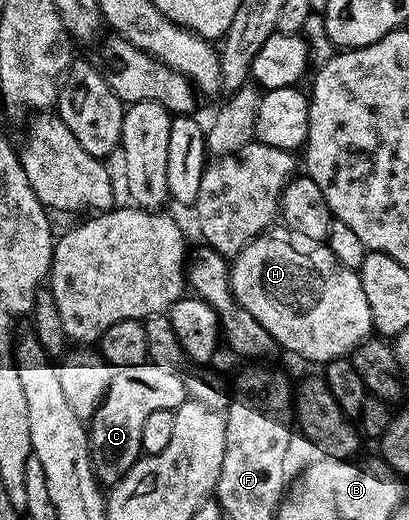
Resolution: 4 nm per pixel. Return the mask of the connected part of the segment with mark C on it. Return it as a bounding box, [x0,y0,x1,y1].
[87,360,187,482]

